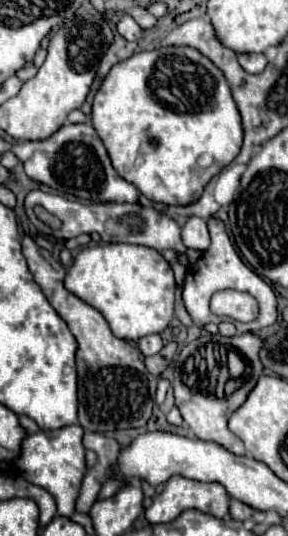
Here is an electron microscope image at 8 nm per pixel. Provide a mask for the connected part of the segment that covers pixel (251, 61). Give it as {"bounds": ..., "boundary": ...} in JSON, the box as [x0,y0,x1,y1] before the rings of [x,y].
{"bounds":[238,53,266,73],"boundary":[[[238,53],[238,61],[240,65],[248,71],[248,73],[260,73],[266,67],[266,55],[264,53]]]}

